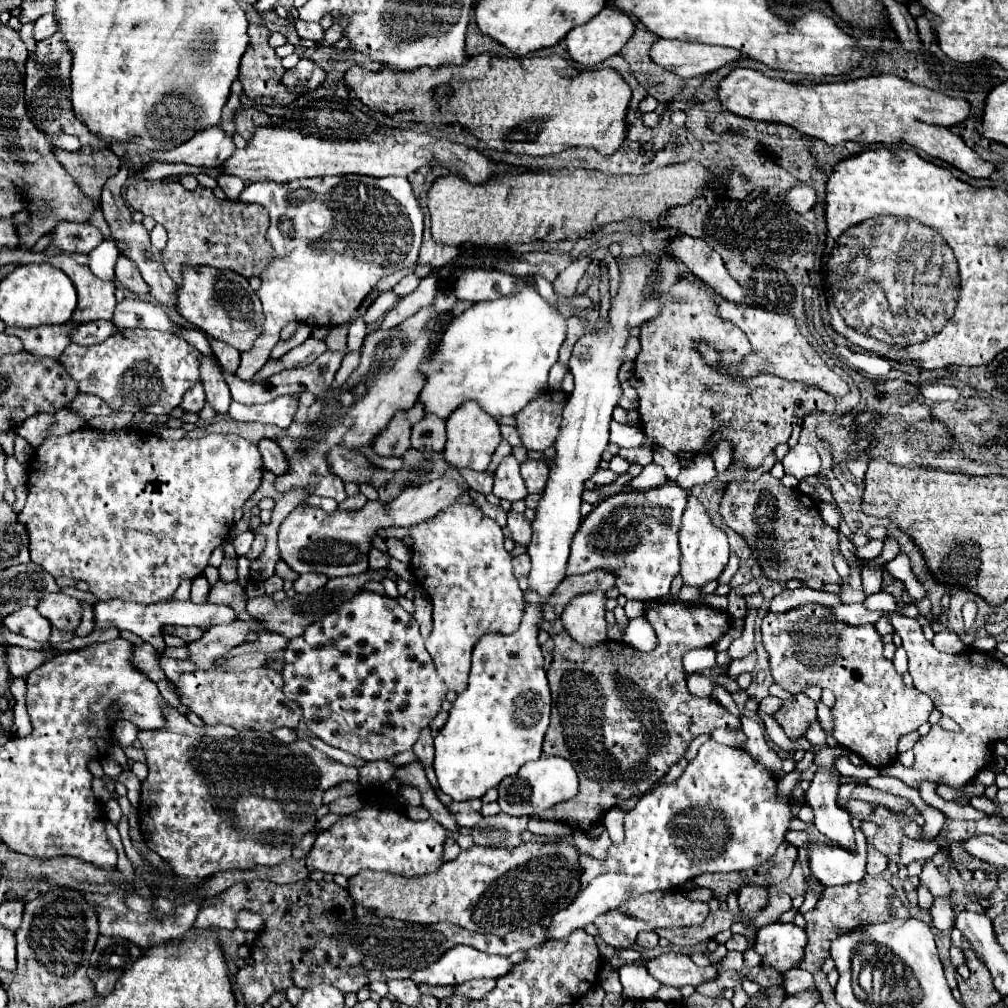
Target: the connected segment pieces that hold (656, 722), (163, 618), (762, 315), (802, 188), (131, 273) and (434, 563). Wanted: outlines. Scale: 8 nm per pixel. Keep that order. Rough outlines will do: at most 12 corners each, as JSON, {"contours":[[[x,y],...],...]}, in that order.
{"contours":[[[651,605],[649,653],[561,619],[543,753],[569,759],[575,829],[649,793],[697,735],[741,729],[689,693],[721,609]],[[193,601],[95,605],[97,627],[127,629],[163,653],[163,625],[235,621],[227,605]],[[715,293],[719,315],[753,353],[729,373],[775,373],[845,395],[849,385],[801,335],[795,317]],[[797,185],[787,203],[797,213],[807,213],[817,203],[817,193],[809,185]],[[119,259],[117,281],[137,295],[149,293],[137,267]],[[453,503],[409,527],[433,603],[425,647],[467,687],[487,631],[525,609],[501,527]]]}

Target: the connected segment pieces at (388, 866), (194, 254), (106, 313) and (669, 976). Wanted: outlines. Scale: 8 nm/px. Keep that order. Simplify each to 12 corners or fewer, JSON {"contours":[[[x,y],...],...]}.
{"contours":[[[363,807],[323,831],[307,867],[353,877],[437,871],[445,829]],[[181,183],[129,185],[167,229],[163,263],[261,275],[271,247],[257,203]],[[69,255],[45,257],[77,289],[79,323],[107,319],[115,283],[103,281]],[[663,953],[645,963],[661,985],[711,981],[717,969],[697,967],[687,955]]]}

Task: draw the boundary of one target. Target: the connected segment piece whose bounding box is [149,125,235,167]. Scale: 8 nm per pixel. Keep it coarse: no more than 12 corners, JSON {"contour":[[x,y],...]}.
{"contour":[[213,125],[177,149],[149,151],[149,159],[221,167],[233,135]]}

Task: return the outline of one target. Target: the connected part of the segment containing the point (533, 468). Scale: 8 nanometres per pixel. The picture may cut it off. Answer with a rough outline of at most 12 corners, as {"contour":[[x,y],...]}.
{"contour":[[527,459],[521,475],[529,493],[541,493],[549,467],[541,459]]}

